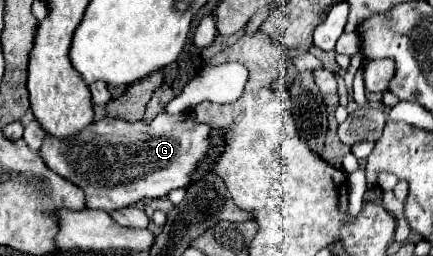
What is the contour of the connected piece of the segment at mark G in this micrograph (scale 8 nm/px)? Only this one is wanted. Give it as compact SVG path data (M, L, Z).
M183 111L177 115L161 113L149 125L141 121L127 123L123 119L105 117L101 121L93 121L91 125L87 125L87 129L83 129L83 133L77 133L75 137L57 139L57 137L45 135L41 145L41 157L45 159L49 169L53 169L67 181L75 183L85 193L87 209L103 209L111 213L115 209L129 207L143 199L165 197L171 189L187 187L189 175L195 171L197 163L205 157L209 149L209 133L211 133L211 127L197 123L191 111Z

